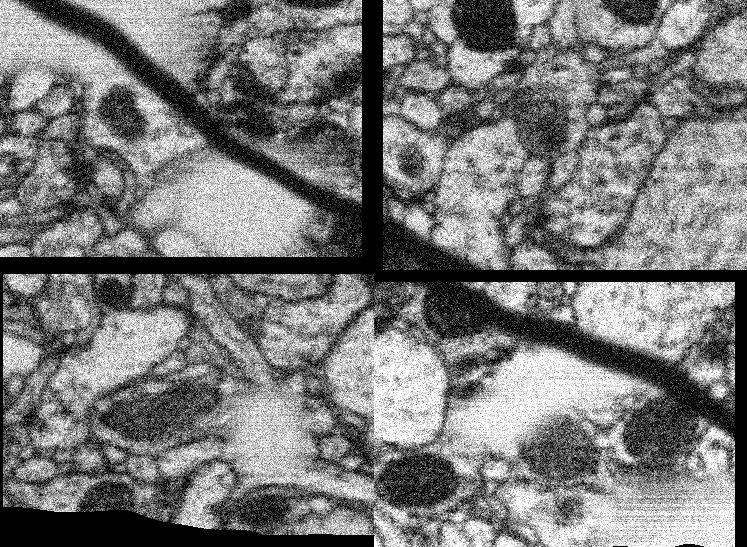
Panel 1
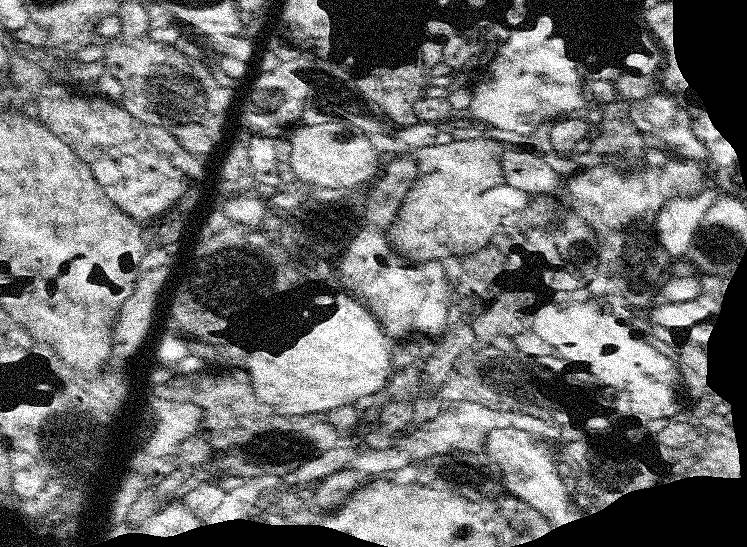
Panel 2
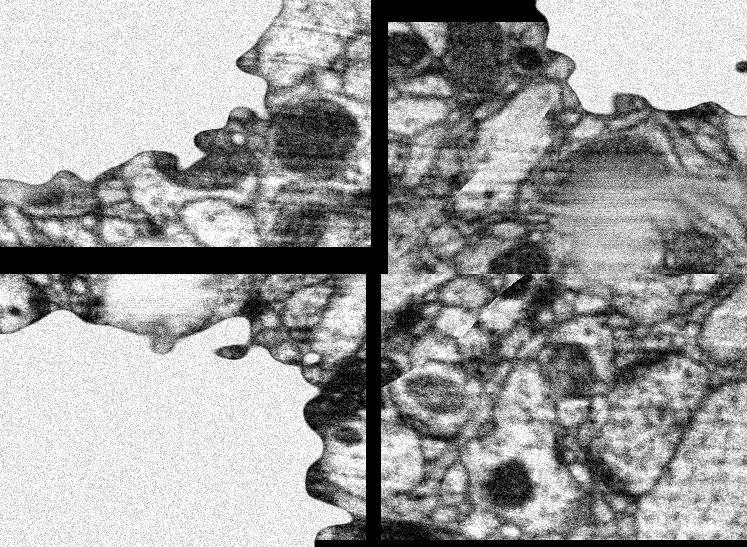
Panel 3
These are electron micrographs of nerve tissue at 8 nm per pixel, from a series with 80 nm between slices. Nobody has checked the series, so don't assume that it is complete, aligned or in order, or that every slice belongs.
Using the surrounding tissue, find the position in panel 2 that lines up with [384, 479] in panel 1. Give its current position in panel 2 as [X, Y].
[319, 442]

